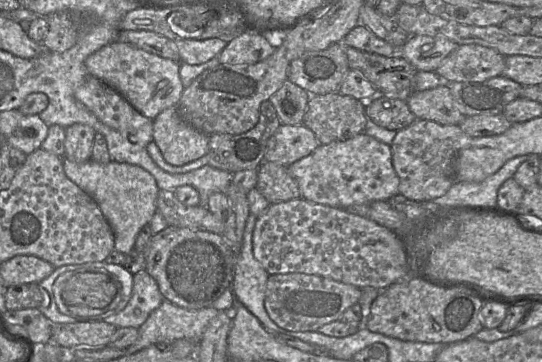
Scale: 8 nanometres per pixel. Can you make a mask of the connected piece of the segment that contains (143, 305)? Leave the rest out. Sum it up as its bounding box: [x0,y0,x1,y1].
[102,271,164,328]

